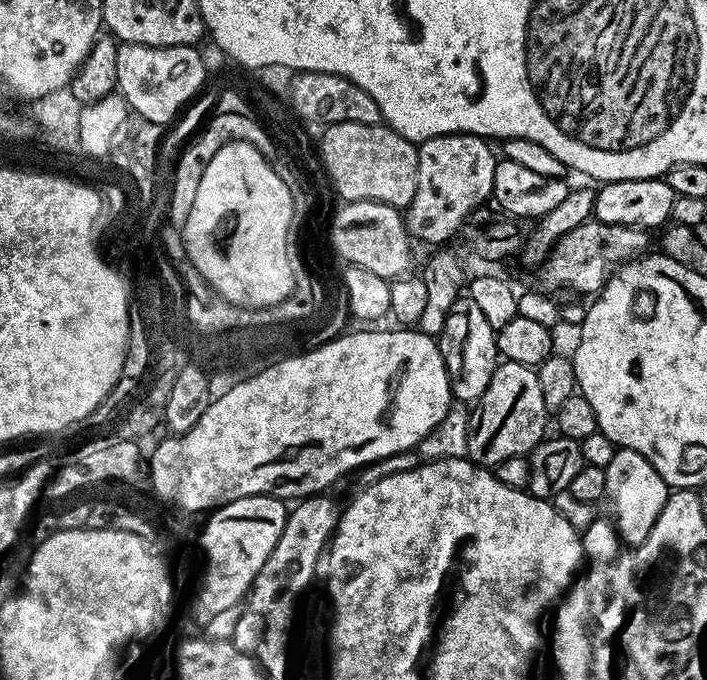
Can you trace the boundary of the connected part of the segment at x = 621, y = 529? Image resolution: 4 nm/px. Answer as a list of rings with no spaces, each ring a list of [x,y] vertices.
[[[617,447],[614,458],[610,458],[610,466],[603,470],[606,474],[606,504],[612,507],[610,516],[618,534],[629,546],[644,545],[650,530],[654,530],[654,522],[658,522],[658,514],[662,514],[662,506],[668,501],[668,483],[645,456],[629,448]]]

